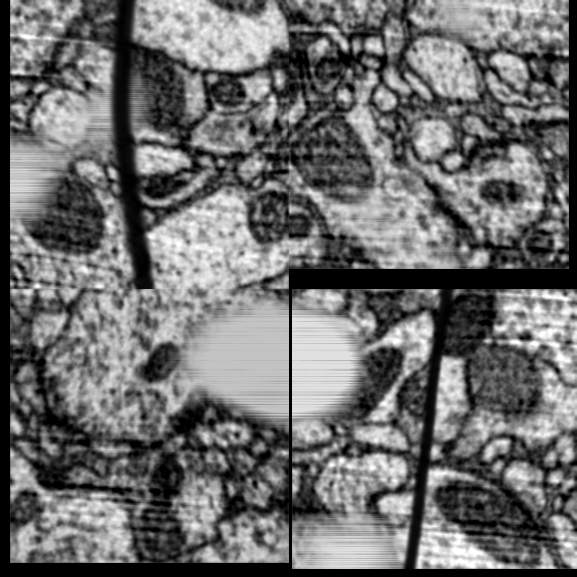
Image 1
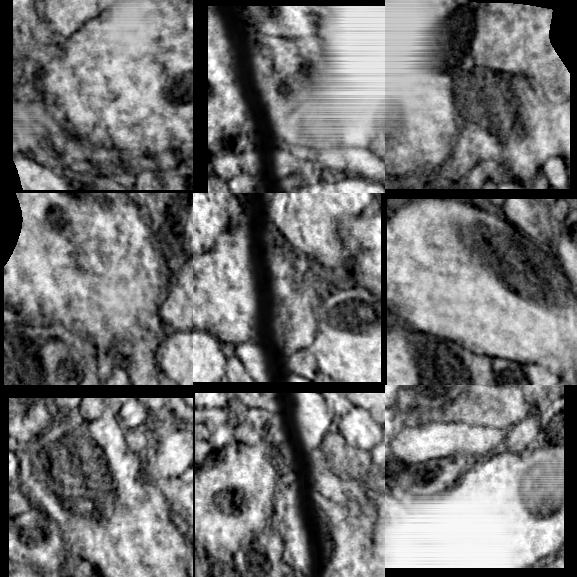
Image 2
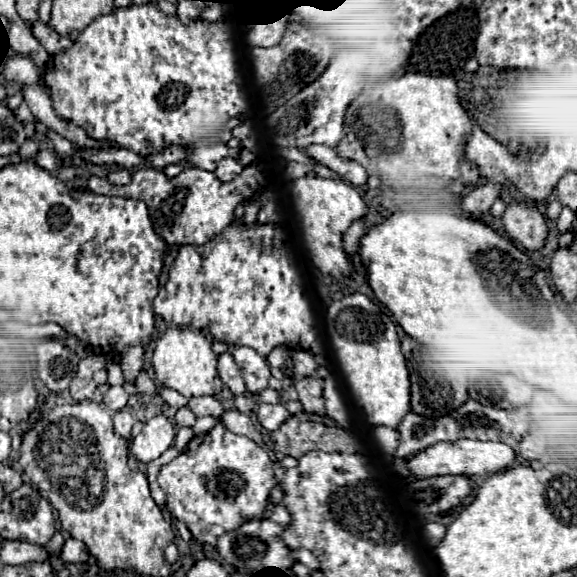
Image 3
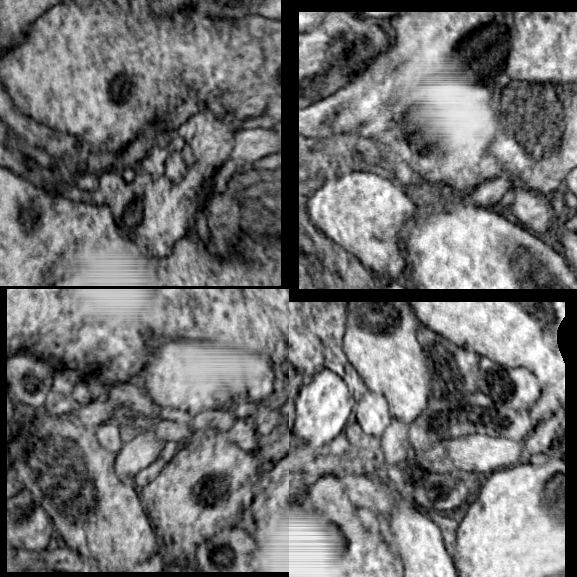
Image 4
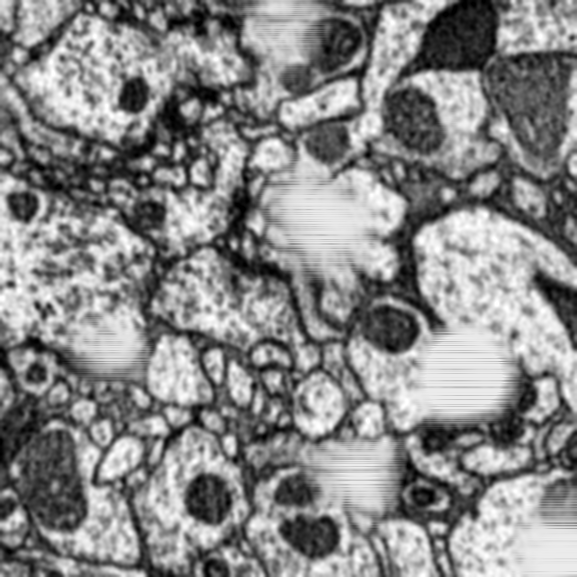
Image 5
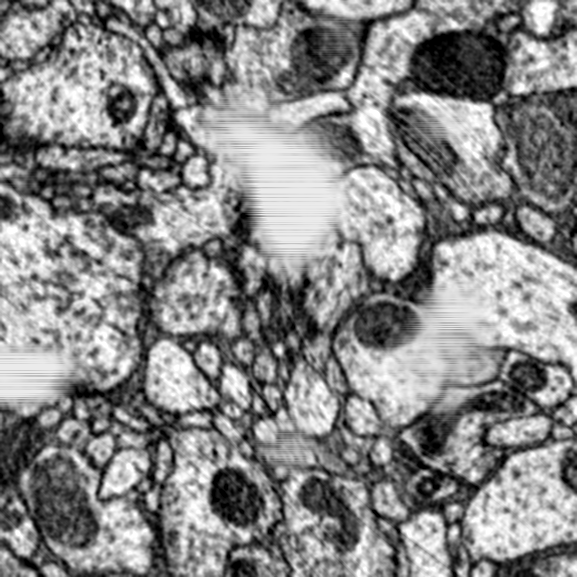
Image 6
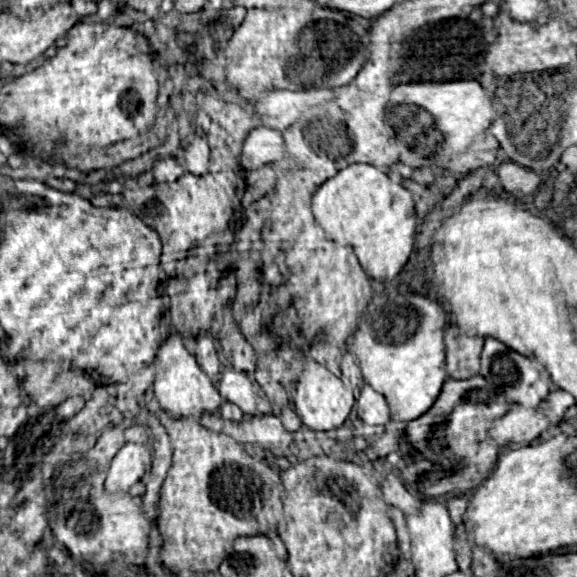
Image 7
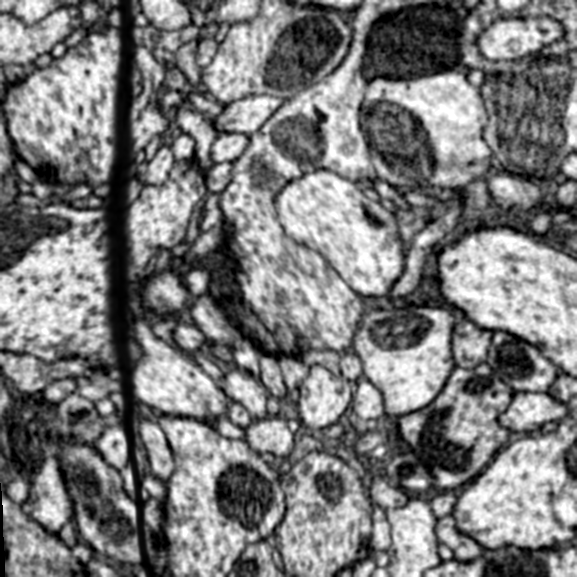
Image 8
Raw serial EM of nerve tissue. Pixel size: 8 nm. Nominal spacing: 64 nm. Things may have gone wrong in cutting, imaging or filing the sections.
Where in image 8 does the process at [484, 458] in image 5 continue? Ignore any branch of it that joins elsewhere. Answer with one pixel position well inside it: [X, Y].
[528, 412]

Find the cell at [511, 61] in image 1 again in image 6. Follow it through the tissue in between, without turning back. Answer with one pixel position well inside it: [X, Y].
[234, 383]

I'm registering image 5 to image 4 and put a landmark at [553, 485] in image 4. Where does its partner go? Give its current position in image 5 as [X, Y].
[552, 495]

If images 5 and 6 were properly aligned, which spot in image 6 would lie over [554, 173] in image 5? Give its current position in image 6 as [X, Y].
[562, 206]

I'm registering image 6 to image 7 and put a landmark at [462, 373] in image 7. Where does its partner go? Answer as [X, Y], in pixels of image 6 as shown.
[473, 378]

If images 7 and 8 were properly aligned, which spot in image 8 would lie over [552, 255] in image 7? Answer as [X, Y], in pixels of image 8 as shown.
[562, 268]

